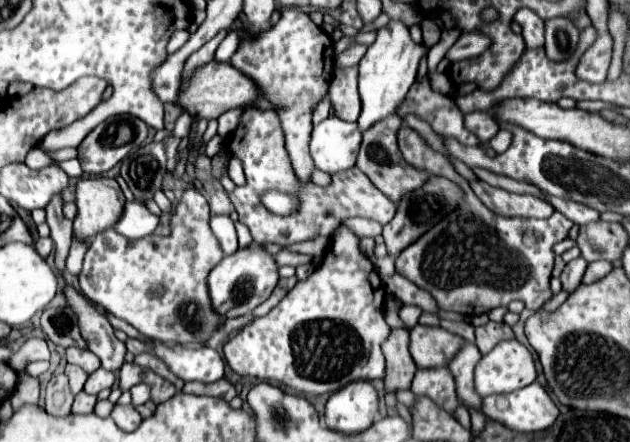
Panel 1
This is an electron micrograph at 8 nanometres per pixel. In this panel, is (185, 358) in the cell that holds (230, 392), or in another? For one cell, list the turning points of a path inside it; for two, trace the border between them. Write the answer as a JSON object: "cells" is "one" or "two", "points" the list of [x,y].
{"cells":"two","points":[[185,382],[197,381],[204,383],[213,383],[214,381],[219,381],[221,378],[226,377]]}

